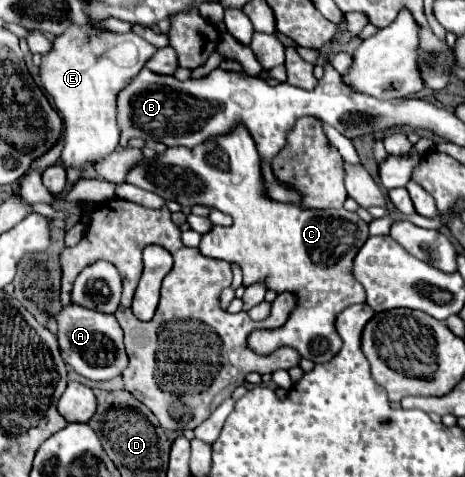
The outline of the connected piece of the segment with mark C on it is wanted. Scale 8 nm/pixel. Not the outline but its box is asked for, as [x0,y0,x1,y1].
[126,126,368,362]

